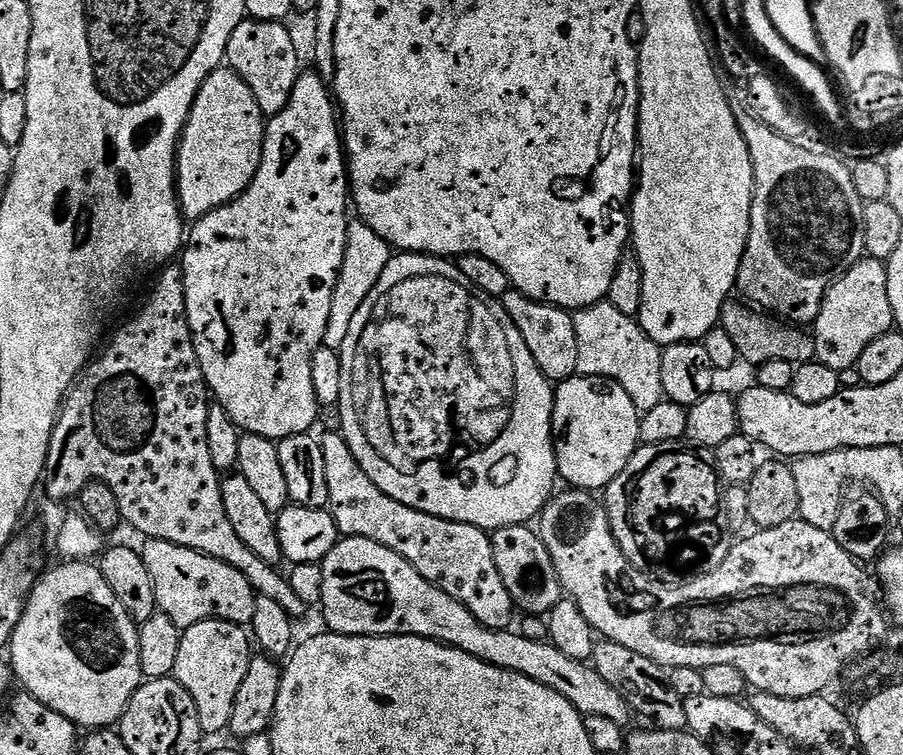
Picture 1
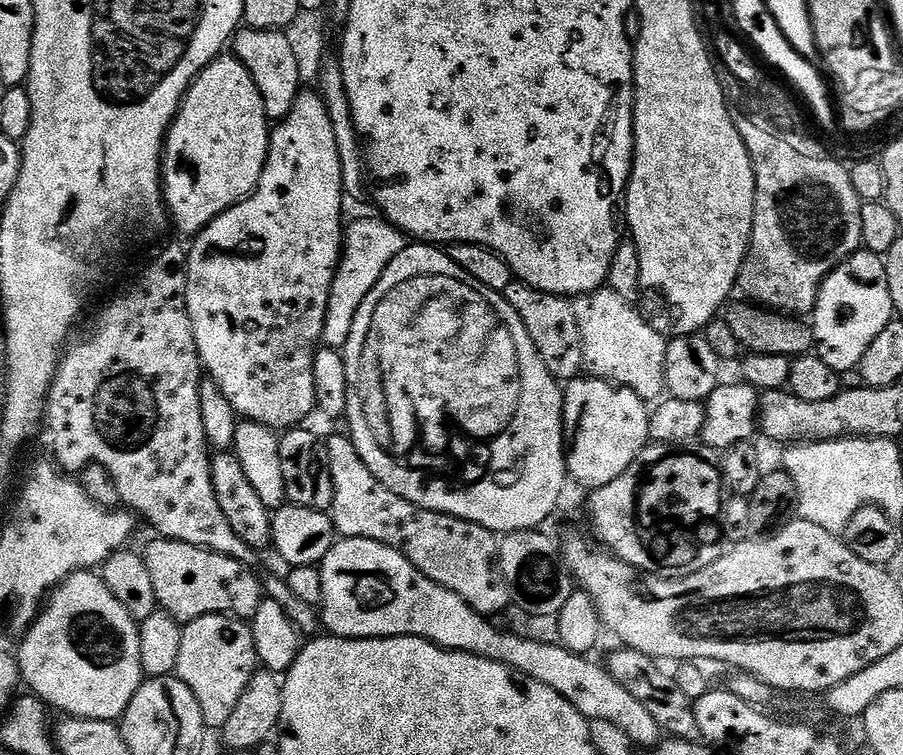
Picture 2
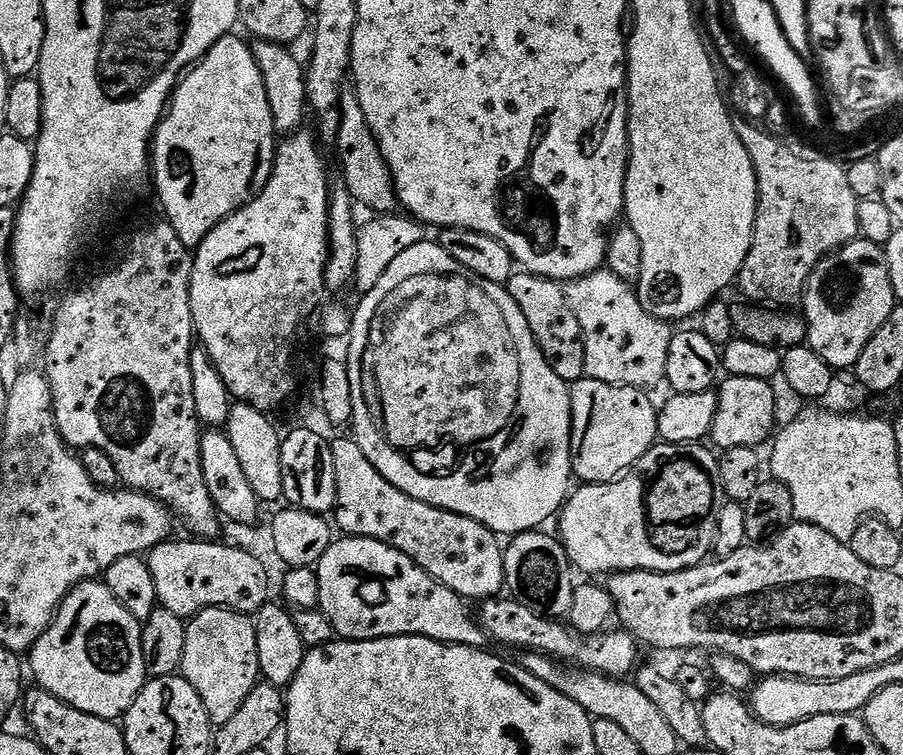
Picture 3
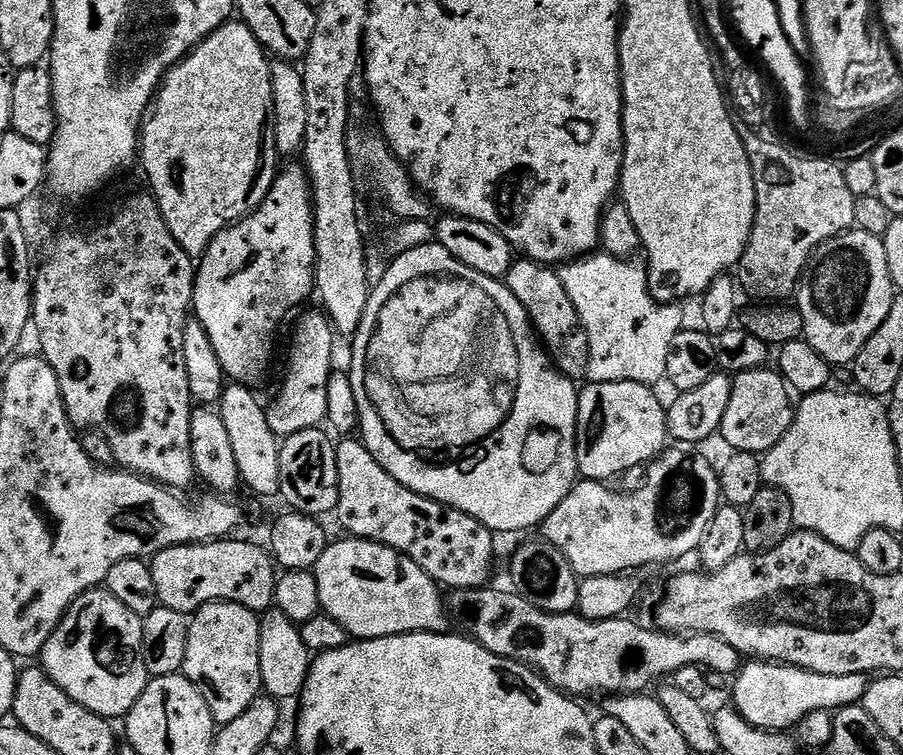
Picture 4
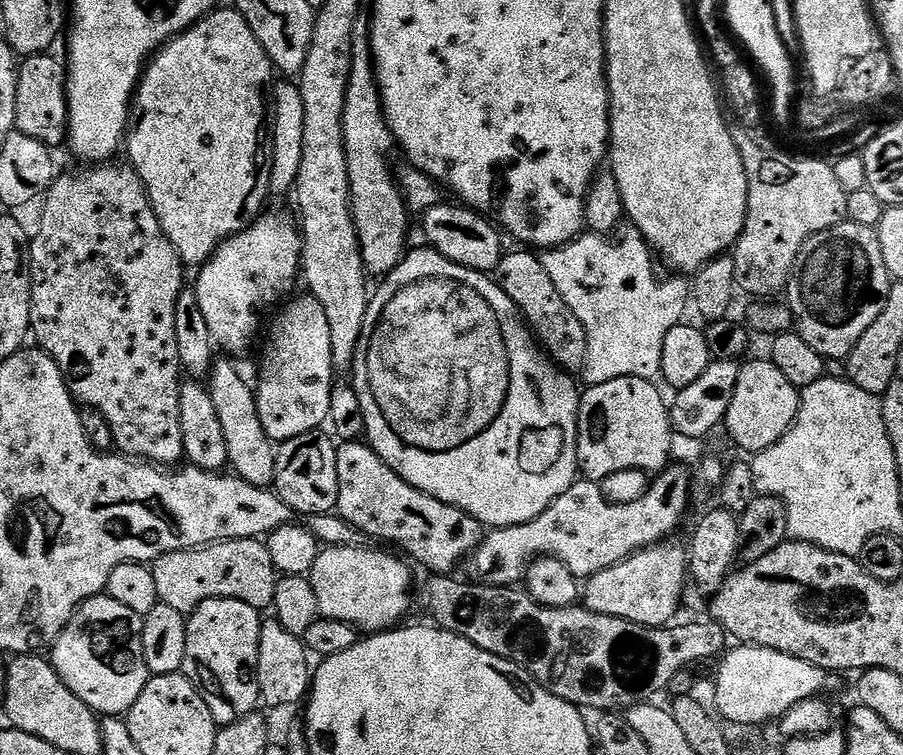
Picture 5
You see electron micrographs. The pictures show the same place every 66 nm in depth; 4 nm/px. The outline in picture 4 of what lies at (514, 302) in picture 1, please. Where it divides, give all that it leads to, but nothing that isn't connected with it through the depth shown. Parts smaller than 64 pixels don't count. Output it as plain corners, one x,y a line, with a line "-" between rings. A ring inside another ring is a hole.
520,258
510,266
502,282
510,290
510,294
514,294
518,302
522,302
528,321
532,324
532,331
552,364
564,376
577,382
583,381
590,366
590,342
578,318
578,310
574,310
574,302
570,302
570,294
566,294
566,286
562,286
559,271
555,267
539,264
537,260

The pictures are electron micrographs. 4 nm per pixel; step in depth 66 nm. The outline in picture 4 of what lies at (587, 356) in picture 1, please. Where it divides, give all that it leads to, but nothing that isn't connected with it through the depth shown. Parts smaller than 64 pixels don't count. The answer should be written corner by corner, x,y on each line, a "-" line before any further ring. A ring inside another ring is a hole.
589,254
573,260
559,269
562,286
578,310
578,318
590,342
590,366
587,379
594,384
602,382
638,382
656,386
668,374
668,355
676,335
685,327
684,312
679,303
660,304
648,289
648,270
643,263
619,260
607,254

